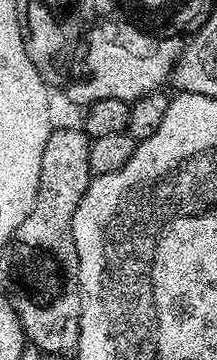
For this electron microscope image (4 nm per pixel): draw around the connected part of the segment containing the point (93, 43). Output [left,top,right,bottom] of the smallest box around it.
[68,22,182,108]

